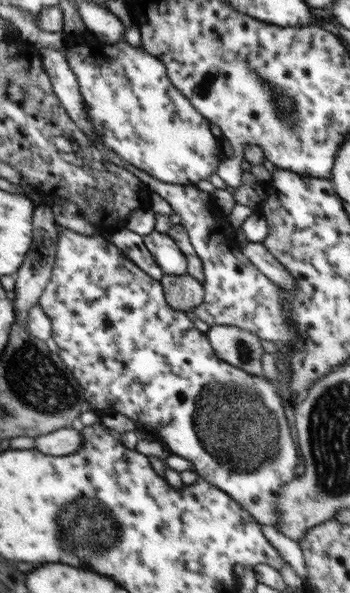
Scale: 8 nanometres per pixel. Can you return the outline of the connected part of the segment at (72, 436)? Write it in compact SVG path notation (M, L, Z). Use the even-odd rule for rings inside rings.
M80 426L72 428L58 428L44 435L35 437L34 449L46 453L46 455L62 456L70 455L83 446L85 437L81 434Z

